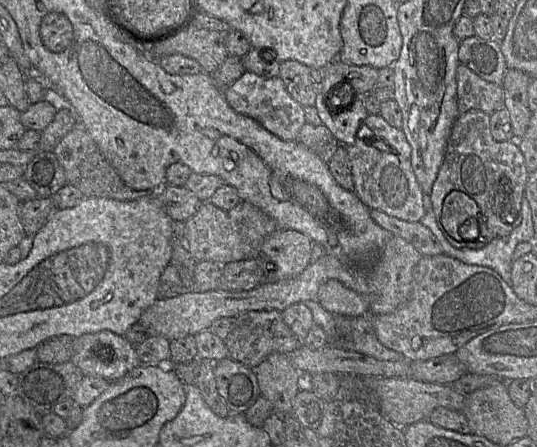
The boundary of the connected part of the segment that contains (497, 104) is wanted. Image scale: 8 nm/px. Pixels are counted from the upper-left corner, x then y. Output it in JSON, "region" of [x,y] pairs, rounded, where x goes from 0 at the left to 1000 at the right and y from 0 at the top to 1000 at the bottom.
{"region":[[[855,143],[849,157],[851,242],[855,255],[894,246],[914,257],[937,239],[937,197],[909,183]]]}

